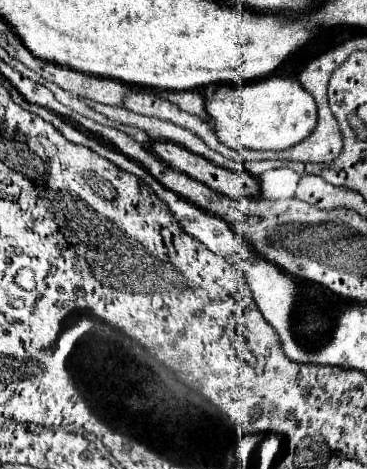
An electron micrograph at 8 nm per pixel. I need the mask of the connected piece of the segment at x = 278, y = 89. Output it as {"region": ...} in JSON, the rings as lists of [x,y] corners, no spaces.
{"region":[[[266,77],[242,85],[218,85],[210,101],[206,101],[206,113],[220,143],[238,151],[282,151],[294,147],[314,131],[318,119],[312,95],[296,79],[284,77]]]}

